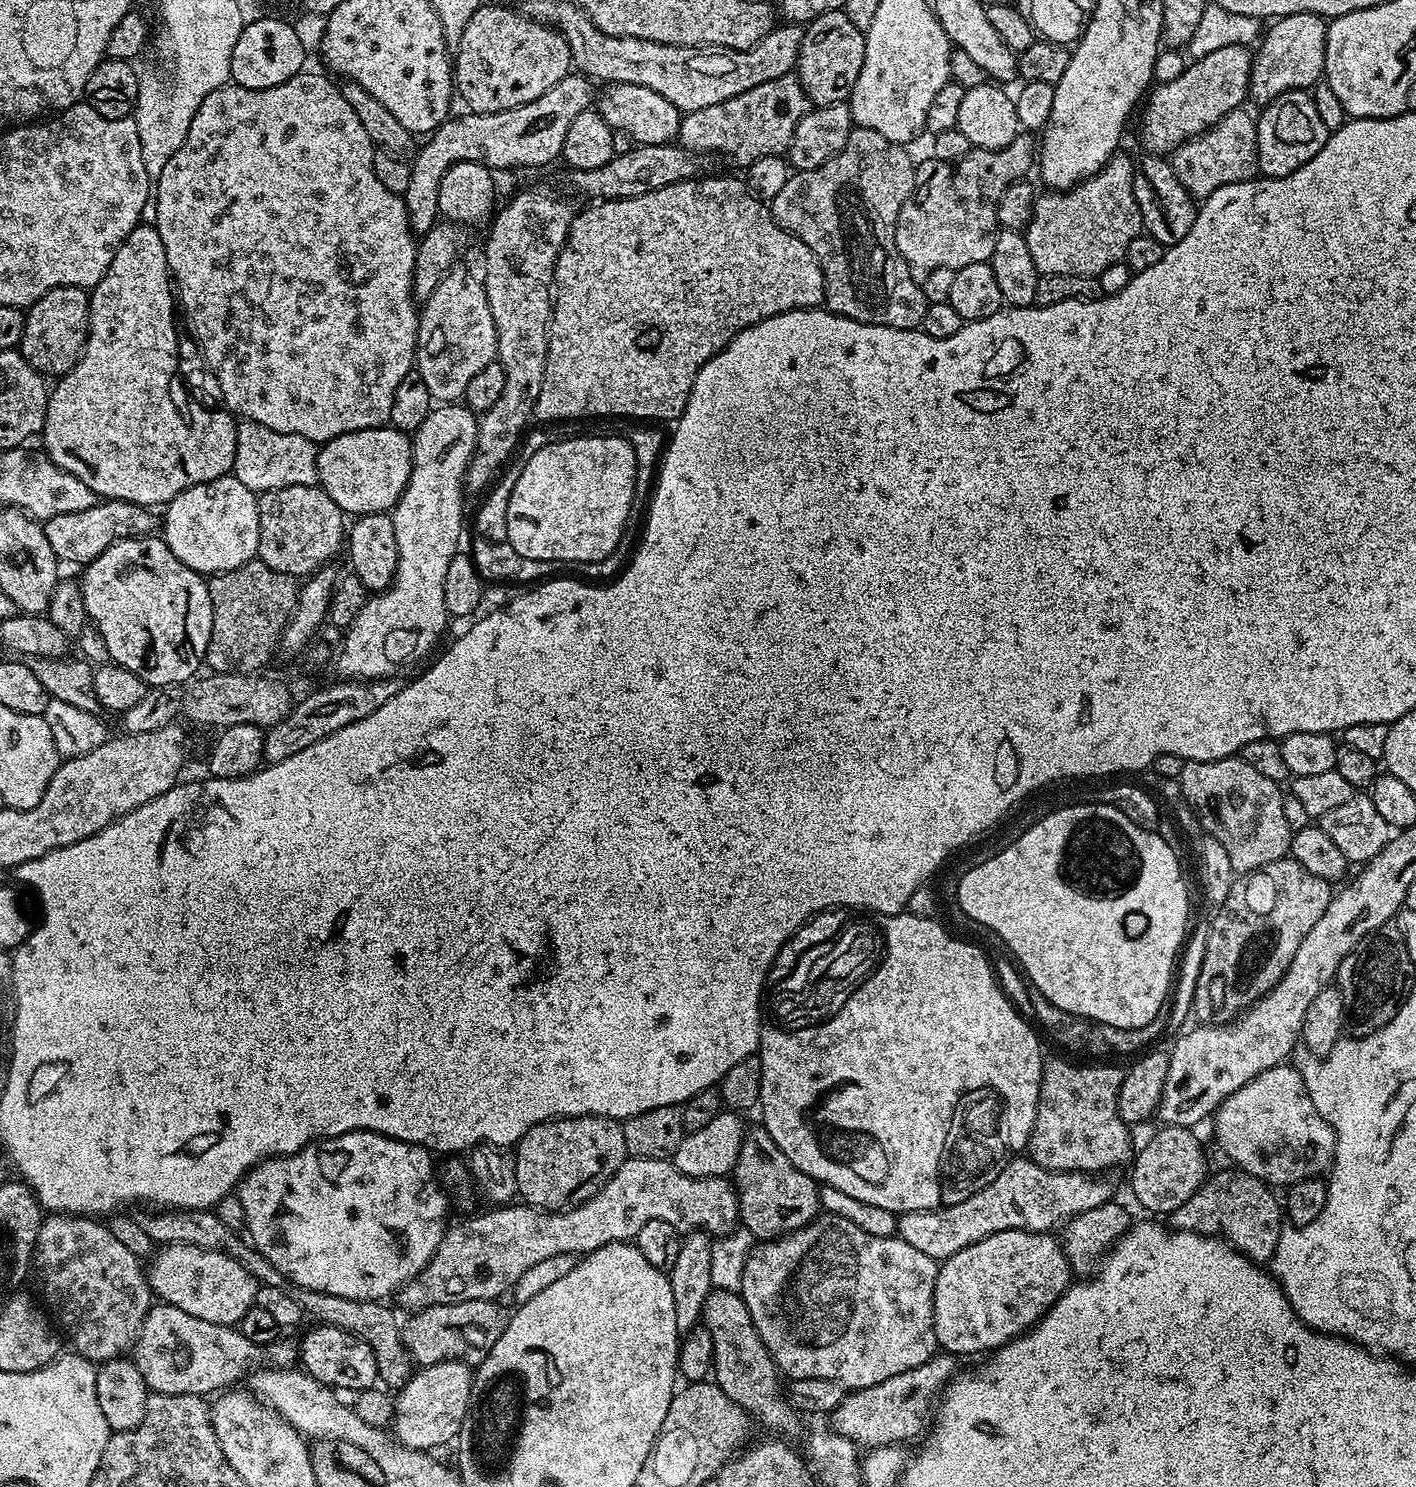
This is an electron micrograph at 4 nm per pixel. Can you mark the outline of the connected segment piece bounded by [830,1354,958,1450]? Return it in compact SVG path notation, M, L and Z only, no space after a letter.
M937 1354L922 1366L914 1366L914 1370L886 1378L886 1382L849 1391L831 1412L830 1427L864 1450L900 1446L905 1443L903 1440L923 1437L934 1419L940 1393L957 1375L956 1363L958 1360L955 1355Z

